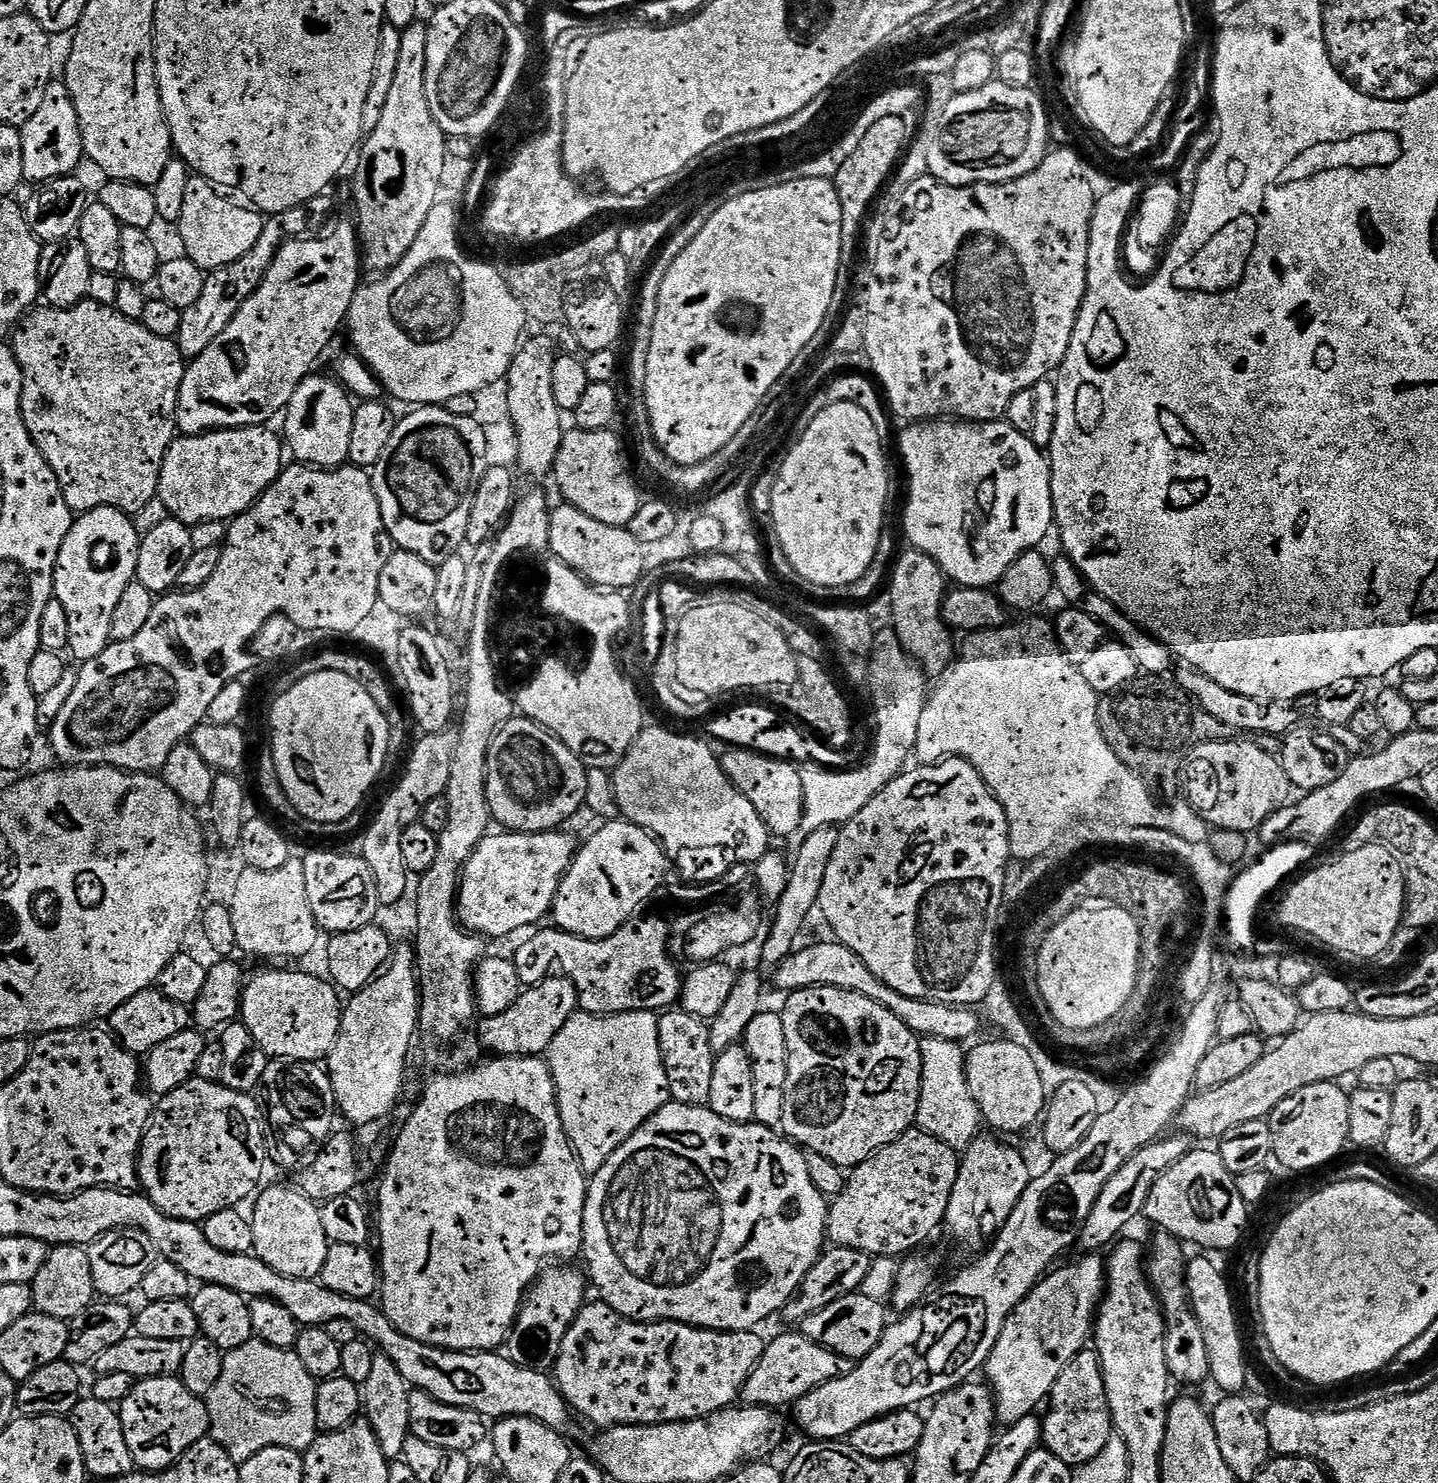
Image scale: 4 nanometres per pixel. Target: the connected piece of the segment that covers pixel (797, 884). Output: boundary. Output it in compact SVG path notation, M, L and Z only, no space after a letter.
M816 826L812 833L800 844L796 852L796 861L790 864L786 890L775 901L776 917L772 920L772 929L764 940L764 949L760 956L769 966L775 966L792 955L797 947L796 935L804 928L804 919L819 905L822 894L822 878L826 878L826 866L830 866L830 858L834 854L834 846L838 846L839 831L832 826Z

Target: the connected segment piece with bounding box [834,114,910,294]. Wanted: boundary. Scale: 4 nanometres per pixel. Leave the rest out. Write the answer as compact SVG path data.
M897 114L874 122L874 126L870 126L870 130L866 130L866 135L862 137L862 142L858 142L854 154L850 154L850 158L846 158L846 162L842 162L838 174L834 177L838 202L842 206L842 256L838 266L837 293L844 294L844 291L852 284L852 260L850 256L856 252L856 235L860 232L860 223L863 222L864 215L871 210L872 203L876 200L876 195L880 191L882 193L885 191L886 185L894 169L899 165L906 151L906 145L909 143L910 132L908 136L908 124L902 117L903 115Z

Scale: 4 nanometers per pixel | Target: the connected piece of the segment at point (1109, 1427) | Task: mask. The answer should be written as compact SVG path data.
M1094 1350L1079 1352L1066 1370L1058 1374L1058 1382L1054 1382L1052 1395L1046 1401L1047 1408L1048 1413L1042 1416L1043 1447L1070 1466L1079 1466L1098 1458L1102 1446L1106 1446L1114 1434L1114 1425L1106 1398L1104 1371Z

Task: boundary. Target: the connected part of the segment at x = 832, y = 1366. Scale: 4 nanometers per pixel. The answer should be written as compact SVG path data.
M780 1336L777 1340L769 1339L764 1345L764 1353L758 1366L746 1378L742 1391L742 1400L745 1405L753 1408L783 1409L783 1404L795 1405L806 1394L810 1394L818 1386L835 1380L837 1376L850 1374L854 1366L853 1361L841 1359L829 1348L815 1344L810 1337Z

